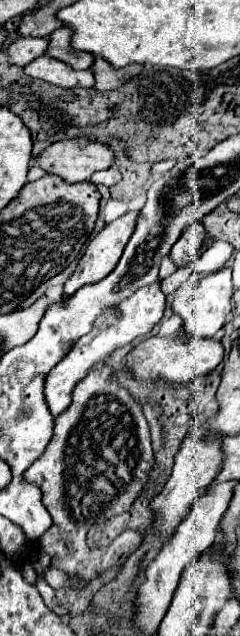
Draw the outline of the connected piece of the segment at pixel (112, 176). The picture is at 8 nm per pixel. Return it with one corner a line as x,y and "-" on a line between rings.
115,166
107,168
107,170
101,170
101,172
95,172
91,178
89,178
93,184
105,184
105,186
113,186
121,180
121,174

